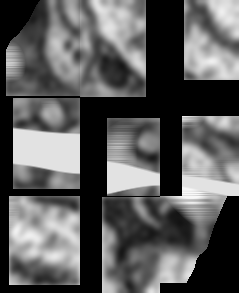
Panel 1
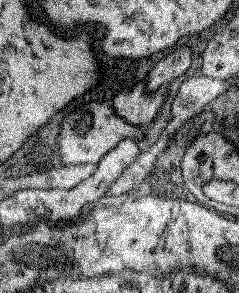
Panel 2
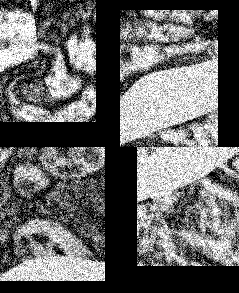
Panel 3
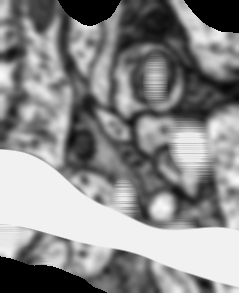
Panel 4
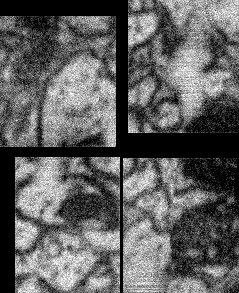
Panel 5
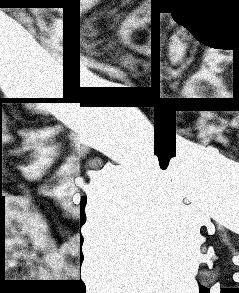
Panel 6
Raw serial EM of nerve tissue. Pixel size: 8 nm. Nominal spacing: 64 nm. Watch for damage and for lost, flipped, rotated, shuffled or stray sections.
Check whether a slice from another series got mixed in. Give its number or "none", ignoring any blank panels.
5

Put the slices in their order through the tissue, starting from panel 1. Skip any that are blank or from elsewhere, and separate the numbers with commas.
1, 4, 3, 2, 6

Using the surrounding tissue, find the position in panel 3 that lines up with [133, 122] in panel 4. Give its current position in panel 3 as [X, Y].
[74, 86]

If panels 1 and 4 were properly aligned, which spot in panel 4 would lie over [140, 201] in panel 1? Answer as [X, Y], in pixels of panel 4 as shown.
[169, 96]

